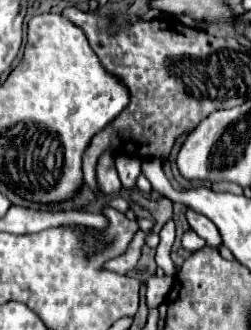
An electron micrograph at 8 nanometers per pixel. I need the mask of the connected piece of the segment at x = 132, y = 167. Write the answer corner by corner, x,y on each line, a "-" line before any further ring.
120,155
116,157
116,169
118,169
122,185
126,189
134,189
136,177
140,175
140,159
130,157
130,155

